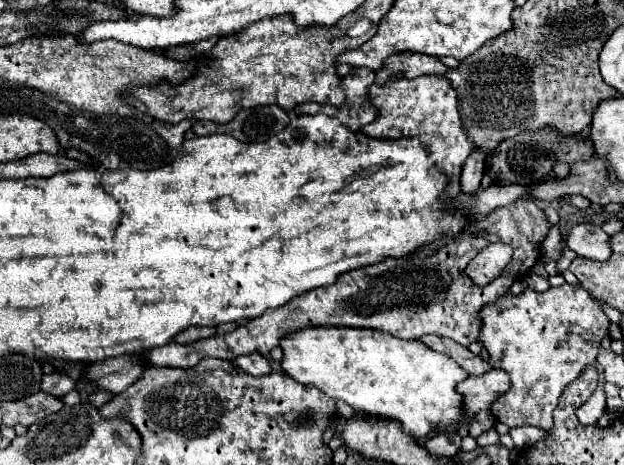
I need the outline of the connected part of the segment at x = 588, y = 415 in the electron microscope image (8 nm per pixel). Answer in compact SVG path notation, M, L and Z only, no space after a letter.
M602 372L598 376L598 386L592 392L592 396L576 410L576 416L582 424L596 424L598 418L604 414L606 410L606 394L604 394L604 378Z

